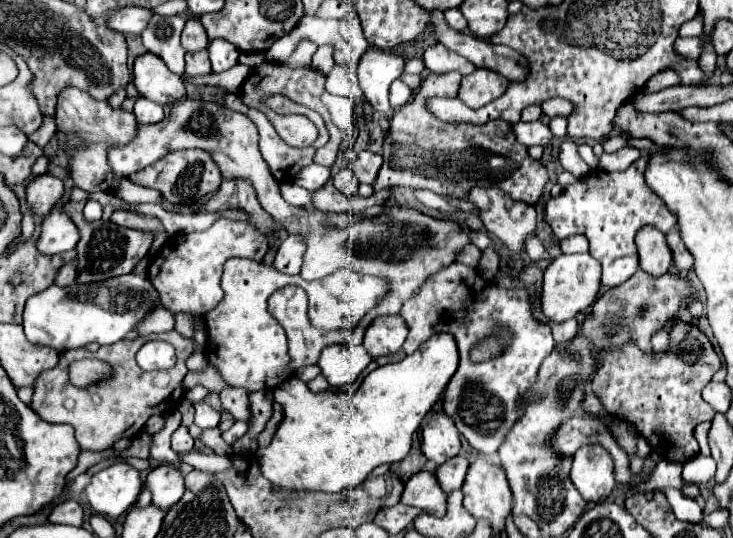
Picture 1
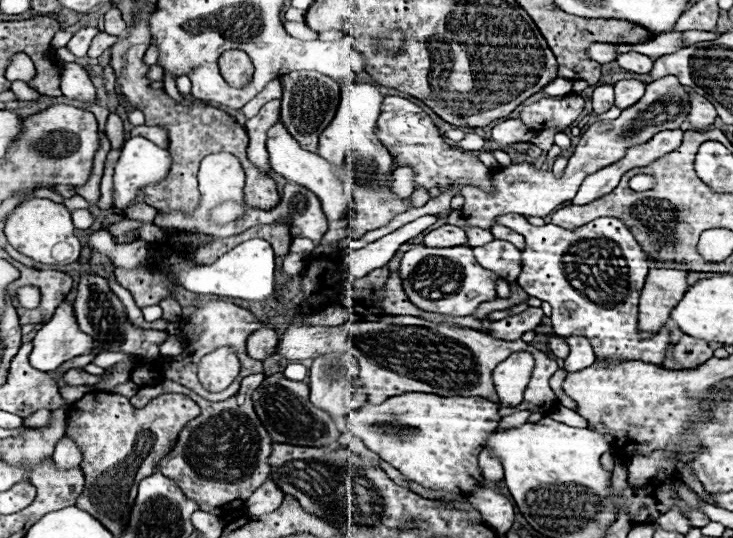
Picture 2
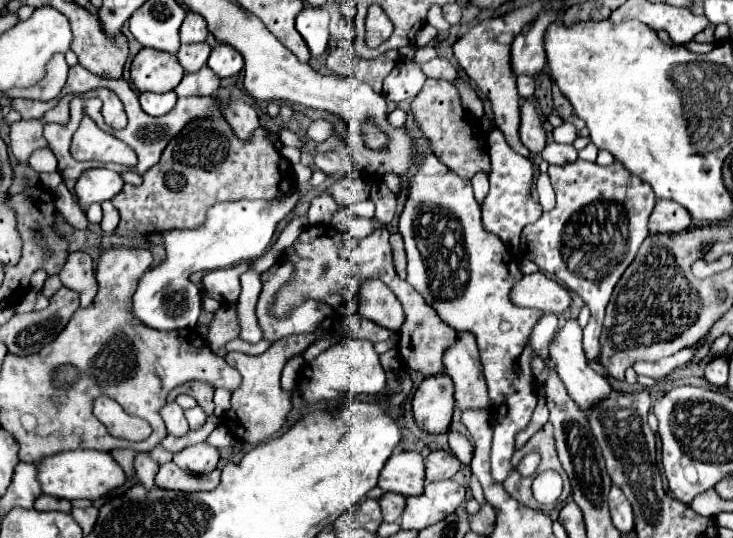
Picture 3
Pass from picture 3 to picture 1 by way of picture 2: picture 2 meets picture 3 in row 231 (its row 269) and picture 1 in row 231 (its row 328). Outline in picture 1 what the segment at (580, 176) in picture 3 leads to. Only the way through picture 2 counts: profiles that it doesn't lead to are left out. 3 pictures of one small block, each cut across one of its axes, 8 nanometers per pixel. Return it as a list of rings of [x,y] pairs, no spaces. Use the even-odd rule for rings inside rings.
[[[640,156],[622,172],[592,172],[576,184],[568,186],[558,198],[546,204],[546,222],[562,240],[568,234],[586,234],[590,240],[590,254],[602,264],[602,286],[614,288],[624,284],[638,270],[638,254],[634,236],[642,226],[654,226],[668,232],[676,224],[676,216],[658,198],[644,180],[648,156]]]

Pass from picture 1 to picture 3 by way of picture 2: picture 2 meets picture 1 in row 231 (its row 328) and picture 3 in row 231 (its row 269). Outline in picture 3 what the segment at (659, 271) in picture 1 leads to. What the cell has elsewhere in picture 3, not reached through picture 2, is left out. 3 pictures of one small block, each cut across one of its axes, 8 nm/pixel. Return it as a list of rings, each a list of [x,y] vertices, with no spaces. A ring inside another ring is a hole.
[[[656,200],[656,206],[650,214],[648,230],[652,234],[680,232],[680,230],[686,230],[690,222],[692,222],[692,216],[688,214],[688,210],[684,210],[684,206],[676,206],[676,202],[668,202],[668,200]]]

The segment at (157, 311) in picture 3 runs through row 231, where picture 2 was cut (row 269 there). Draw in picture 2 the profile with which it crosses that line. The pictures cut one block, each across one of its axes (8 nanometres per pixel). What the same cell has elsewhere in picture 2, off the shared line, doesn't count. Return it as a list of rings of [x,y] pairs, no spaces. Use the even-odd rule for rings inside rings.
[[[252,238],[252,240],[238,244],[236,248],[232,248],[224,256],[220,256],[210,266],[194,266],[188,260],[178,258],[176,254],[166,258],[164,264],[174,274],[178,274],[178,282],[186,290],[192,290],[196,294],[216,294],[216,296],[242,298],[242,300],[250,300],[250,302],[266,302],[266,300],[274,298],[278,292],[278,284],[276,284],[276,276],[274,276],[274,252],[272,252],[270,244],[262,238]]]

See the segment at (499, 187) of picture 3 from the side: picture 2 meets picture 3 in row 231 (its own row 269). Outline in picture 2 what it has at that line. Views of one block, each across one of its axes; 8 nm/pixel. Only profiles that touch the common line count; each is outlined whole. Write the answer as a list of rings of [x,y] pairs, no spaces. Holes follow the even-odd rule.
[[[492,240],[480,248],[474,248],[474,256],[482,268],[496,272],[506,282],[514,282],[522,272],[520,250],[504,240]]]

